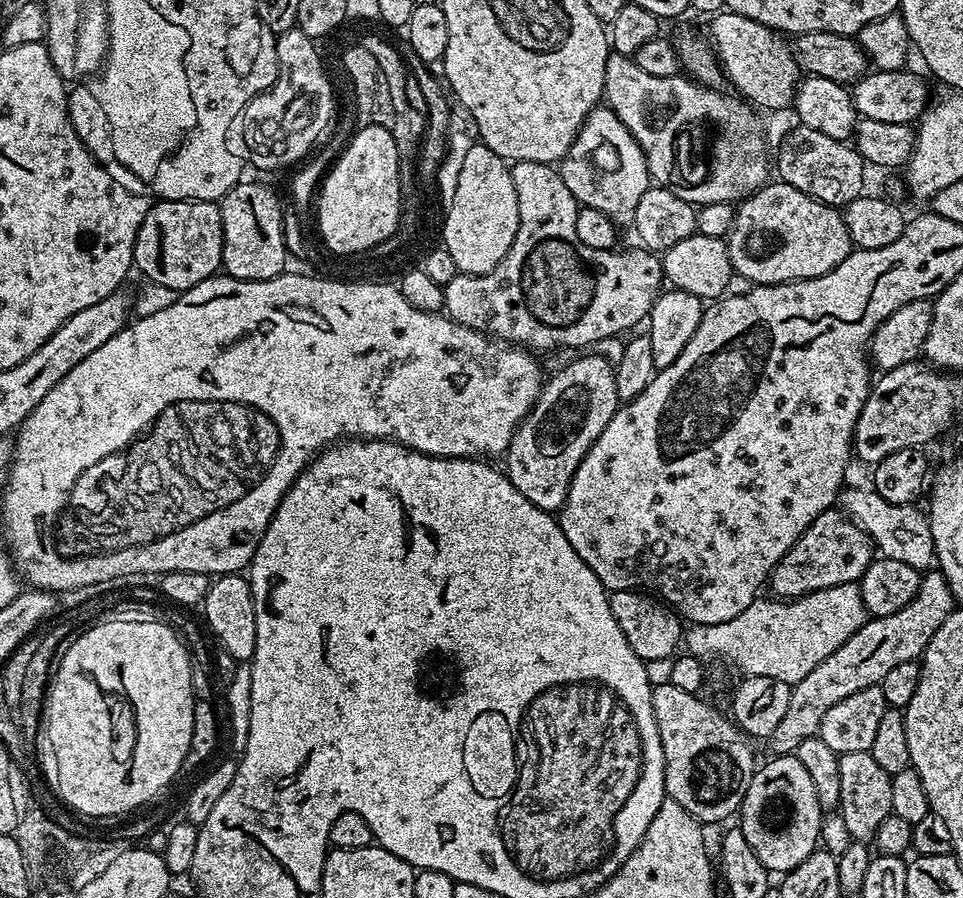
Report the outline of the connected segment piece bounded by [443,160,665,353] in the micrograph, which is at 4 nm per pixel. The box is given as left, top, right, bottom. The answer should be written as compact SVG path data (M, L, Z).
M521 160L515 161L511 165L511 170L514 190L518 194L518 218L520 219L518 222L518 234L514 234L514 242L510 246L506 258L502 258L502 262L498 262L498 266L493 272L487 272L481 276L457 274L454 278L450 278L448 284L444 285L443 311L446 313L448 319L452 320L455 324L465 324L467 328L483 332L484 335L491 336L505 344L523 346L525 349L535 350L537 353L548 352L551 348L580 348L578 350L584 350L589 347L587 344L596 344L599 340L608 340L611 336L616 336L619 332L624 332L627 328L634 327L639 320L643 321L648 313L652 311L656 297L660 295L662 285L665 283L664 266L661 257L655 252L649 252L643 246L628 248L625 252L616 252L617 250L613 250L612 248L590 250L590 246L585 246L579 240L578 230L574 230L578 205L574 194L570 194L566 182L562 182L559 171L551 164L522 162Z

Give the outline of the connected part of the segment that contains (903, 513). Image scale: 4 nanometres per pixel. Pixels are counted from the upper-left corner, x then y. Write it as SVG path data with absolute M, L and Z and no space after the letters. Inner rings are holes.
M868 486L845 487L838 497L838 504L844 515L871 537L875 551L883 559L906 562L906 566L914 566L921 570L931 569L936 564L934 534L930 530L927 515L921 509L919 512L916 504L886 502L886 498L882 498Z

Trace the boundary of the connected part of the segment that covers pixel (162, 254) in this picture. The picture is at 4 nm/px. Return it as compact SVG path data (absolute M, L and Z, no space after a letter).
M161 200L155 201L143 219L135 239L133 265L145 275L149 283L174 289L177 294L192 289L198 282L215 275L223 265L224 235L219 203L212 200Z

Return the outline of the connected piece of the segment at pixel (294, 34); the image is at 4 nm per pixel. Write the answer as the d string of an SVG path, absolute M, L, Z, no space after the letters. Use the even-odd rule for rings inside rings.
M298 27L276 36L276 53L280 63L276 81L255 96L242 113L244 140L252 151L252 164L256 168L299 165L304 160L303 156L319 142L320 135L333 127L338 112L338 96L334 90L332 93L332 84L324 73L316 44L313 37L307 36Z

